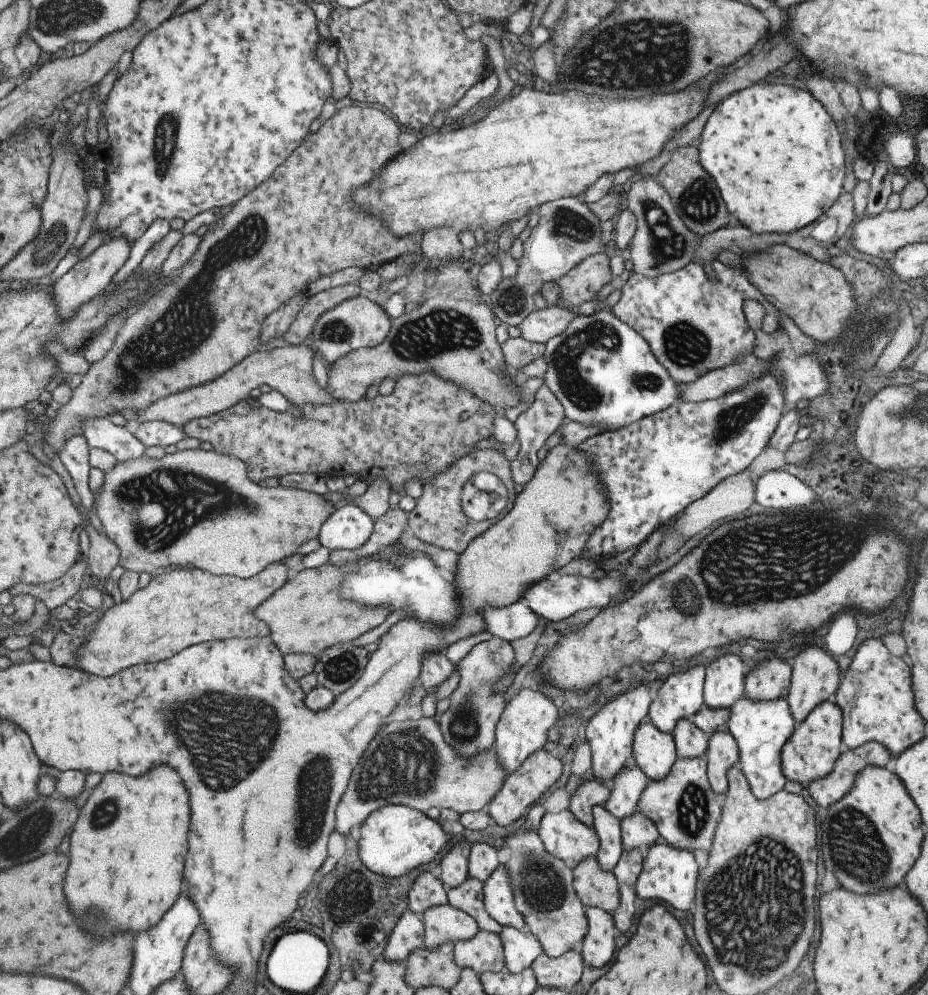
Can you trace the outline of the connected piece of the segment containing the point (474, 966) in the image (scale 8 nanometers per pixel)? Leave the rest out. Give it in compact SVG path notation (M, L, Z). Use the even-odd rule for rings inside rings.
M479 930L469 940L453 942L453 960L459 968L471 968L478 975L505 970L502 944L497 933Z

